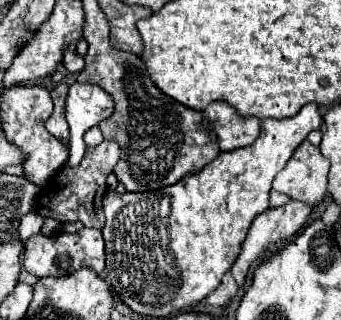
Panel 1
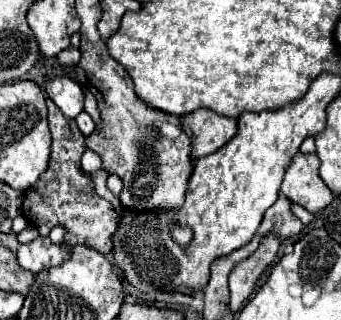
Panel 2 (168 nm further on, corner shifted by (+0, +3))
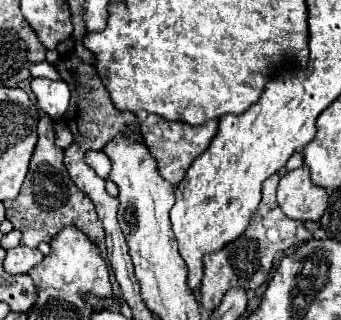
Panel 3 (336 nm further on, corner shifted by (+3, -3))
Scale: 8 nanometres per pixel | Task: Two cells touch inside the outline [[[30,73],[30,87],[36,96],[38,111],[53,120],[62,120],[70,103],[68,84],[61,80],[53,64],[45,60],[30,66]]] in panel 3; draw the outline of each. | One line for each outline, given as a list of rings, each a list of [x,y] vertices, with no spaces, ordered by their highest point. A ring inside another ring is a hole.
[[[42,60],[30,66],[31,77],[46,77],[46,79],[61,80],[60,74],[53,67],[53,64]]]
[[[31,77],[30,87],[36,96],[38,111],[53,120],[62,120],[68,104],[71,91],[63,80],[46,79],[46,77]]]

